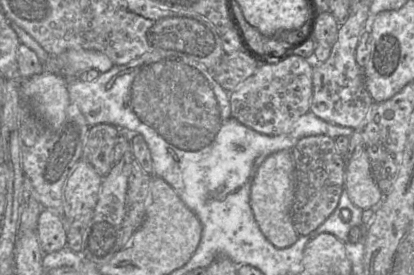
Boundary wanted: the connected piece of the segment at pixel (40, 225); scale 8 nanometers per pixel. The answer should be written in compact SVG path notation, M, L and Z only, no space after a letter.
M43 208L39 214L35 232L44 254L67 246L66 222L54 211Z

